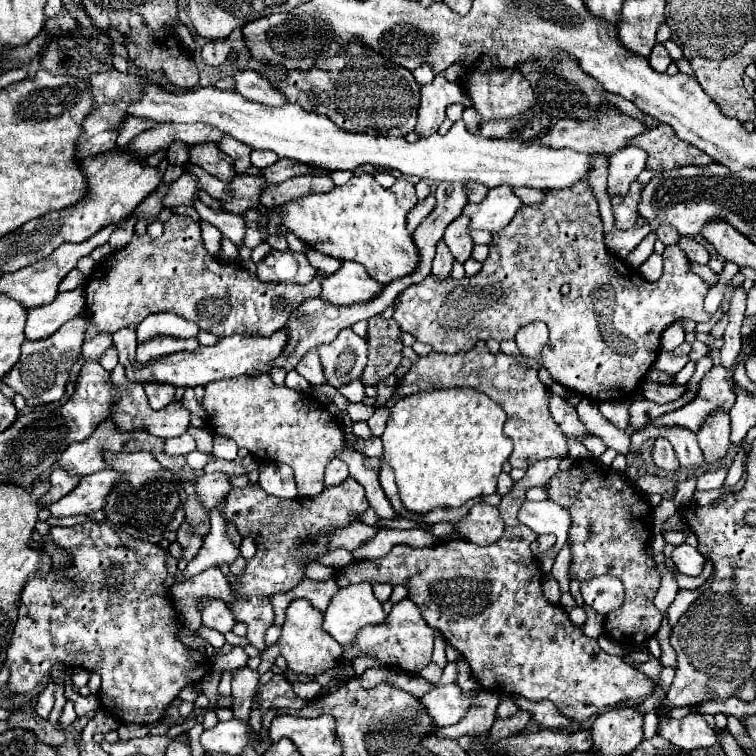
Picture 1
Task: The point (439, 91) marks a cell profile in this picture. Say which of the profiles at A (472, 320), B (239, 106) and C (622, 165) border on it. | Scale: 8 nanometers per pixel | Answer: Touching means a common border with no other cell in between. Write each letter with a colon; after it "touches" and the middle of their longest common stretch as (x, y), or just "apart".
A: apart
B: touches (427, 135)
C: apart

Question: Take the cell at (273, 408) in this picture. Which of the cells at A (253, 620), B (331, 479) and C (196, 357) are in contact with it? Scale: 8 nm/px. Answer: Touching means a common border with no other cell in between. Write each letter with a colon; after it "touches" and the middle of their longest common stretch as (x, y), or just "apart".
A: touches (311, 497)
B: touches (324, 471)
C: touches (237, 376)

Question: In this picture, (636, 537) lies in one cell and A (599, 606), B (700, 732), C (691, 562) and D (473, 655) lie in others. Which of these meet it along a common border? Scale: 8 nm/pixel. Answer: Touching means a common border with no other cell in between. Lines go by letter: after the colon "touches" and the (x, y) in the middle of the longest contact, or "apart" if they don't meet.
A: touches (615, 578)
B: apart
C: apart
D: touches (550, 478)

